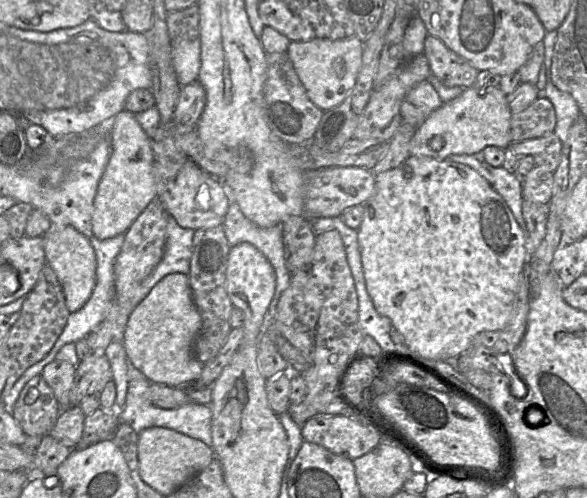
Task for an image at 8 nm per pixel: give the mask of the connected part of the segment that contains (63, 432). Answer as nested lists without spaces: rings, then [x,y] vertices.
[[[78,406],[62,408],[48,434],[62,445],[75,449],[81,440],[85,415]]]

